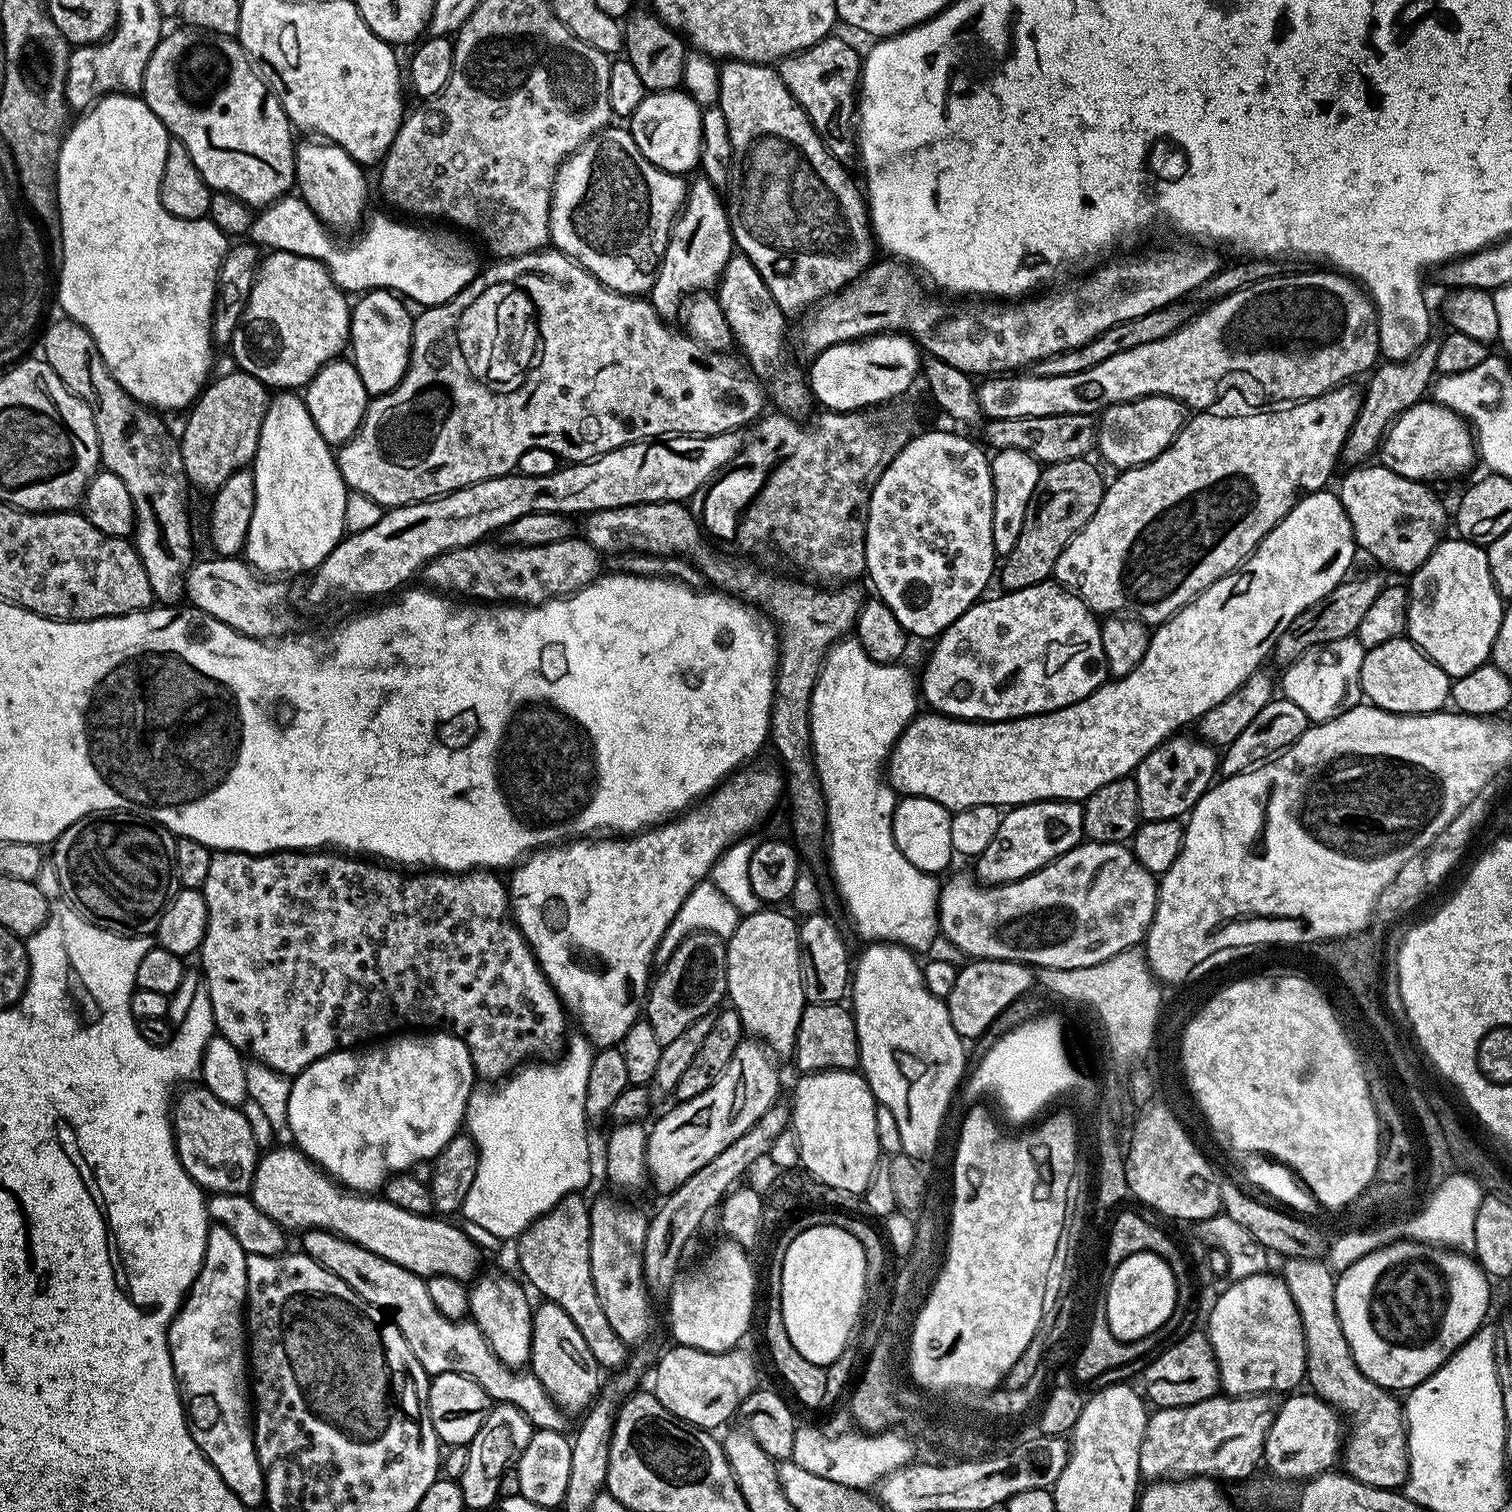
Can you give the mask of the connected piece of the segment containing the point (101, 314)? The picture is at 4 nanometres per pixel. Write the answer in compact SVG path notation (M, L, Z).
M113 94L96 101L76 125L67 129L64 141L58 154L56 167L57 206L60 208L60 238L58 247L64 251L64 261L60 264L60 304L64 307L63 315L75 320L91 334L110 374L133 396L137 402L153 410L160 408L184 408L195 401L209 383L212 372L212 307L216 304L216 279L220 273L220 263L224 261L224 253L230 247L229 237L218 230L211 220L183 220L174 218L162 206L160 201L160 179L166 162L166 150L170 133L153 112L150 106L136 94Z

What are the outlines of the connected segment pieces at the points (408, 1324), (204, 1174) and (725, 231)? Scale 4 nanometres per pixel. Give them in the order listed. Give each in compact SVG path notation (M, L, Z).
M308 1230L303 1233L303 1236L303 1255L308 1256L314 1262L318 1262L326 1270L330 1270L330 1274L342 1278L342 1282L346 1282L346 1286L353 1288L363 1300L370 1302L375 1308L383 1308L392 1323L398 1326L398 1330L406 1338L406 1346L410 1346L414 1358L418 1358L418 1362L424 1367L429 1377L446 1374L447 1372L469 1376L474 1382L478 1382L478 1386L482 1386L482 1390L486 1390L489 1401L512 1404L518 1410L522 1410L525 1416L528 1417L533 1429L541 1428L542 1430L554 1430L555 1432L564 1432L567 1429L569 1417L564 1409L559 1408L553 1402L550 1394L546 1392L546 1386L542 1386L542 1382L538 1382L535 1374L531 1370L507 1368L492 1353L482 1330L471 1319L465 1318L455 1321L446 1318L446 1314L442 1314L442 1310L438 1310L438 1306L434 1306L434 1302L430 1302L425 1277L415 1276L410 1270L406 1270L402 1266L398 1266L394 1262L390 1262L386 1258L382 1258L378 1254L374 1254L370 1250L366 1250L333 1232Z
M187 1088L175 1097L171 1118L176 1153L188 1177L212 1194L247 1193L252 1186L258 1159L256 1136L252 1133L251 1122L240 1113L241 1109L237 1105L214 1098L208 1088Z
M698 178L688 184L683 209L672 221L672 233L668 235L664 257L658 262L656 281L650 293L652 304L662 317L679 317L689 297L715 289L726 262L734 255L732 222L720 195L708 179Z

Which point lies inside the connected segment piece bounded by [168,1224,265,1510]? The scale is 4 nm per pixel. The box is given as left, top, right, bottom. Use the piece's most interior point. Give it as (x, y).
(207, 1339)

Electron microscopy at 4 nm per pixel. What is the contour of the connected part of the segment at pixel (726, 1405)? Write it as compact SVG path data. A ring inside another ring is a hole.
M673 1346L656 1364L654 1395L670 1414L705 1430L723 1429L731 1416L740 1411L744 1399L755 1392L756 1364L747 1351L707 1352L706 1350Z

